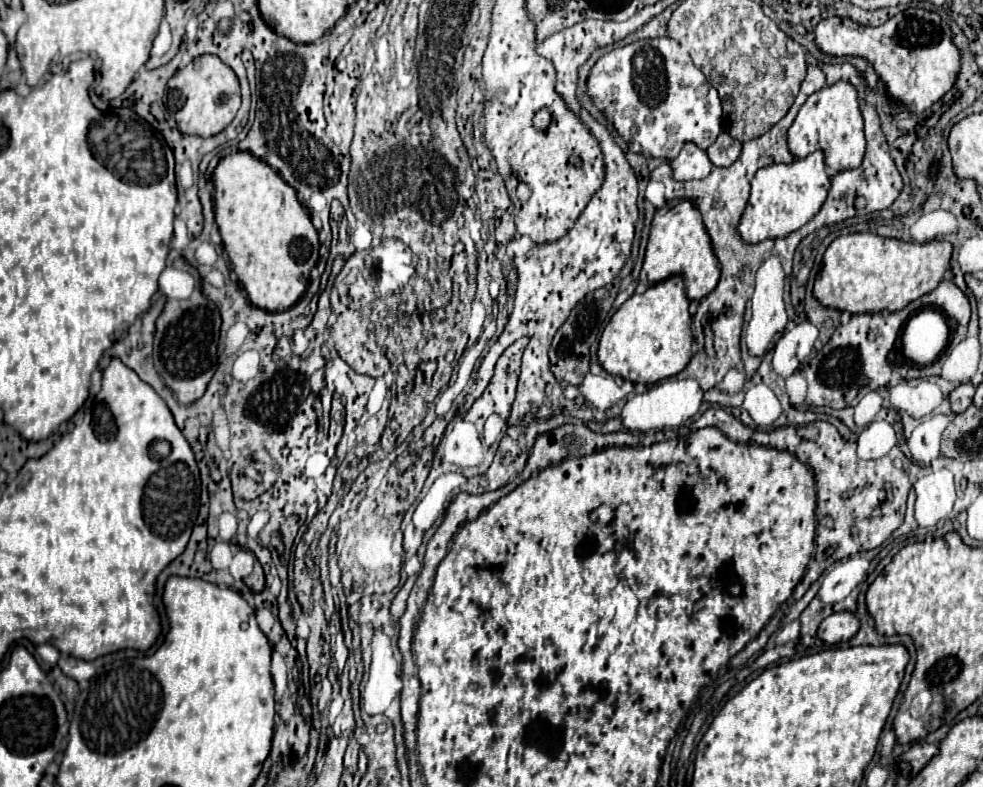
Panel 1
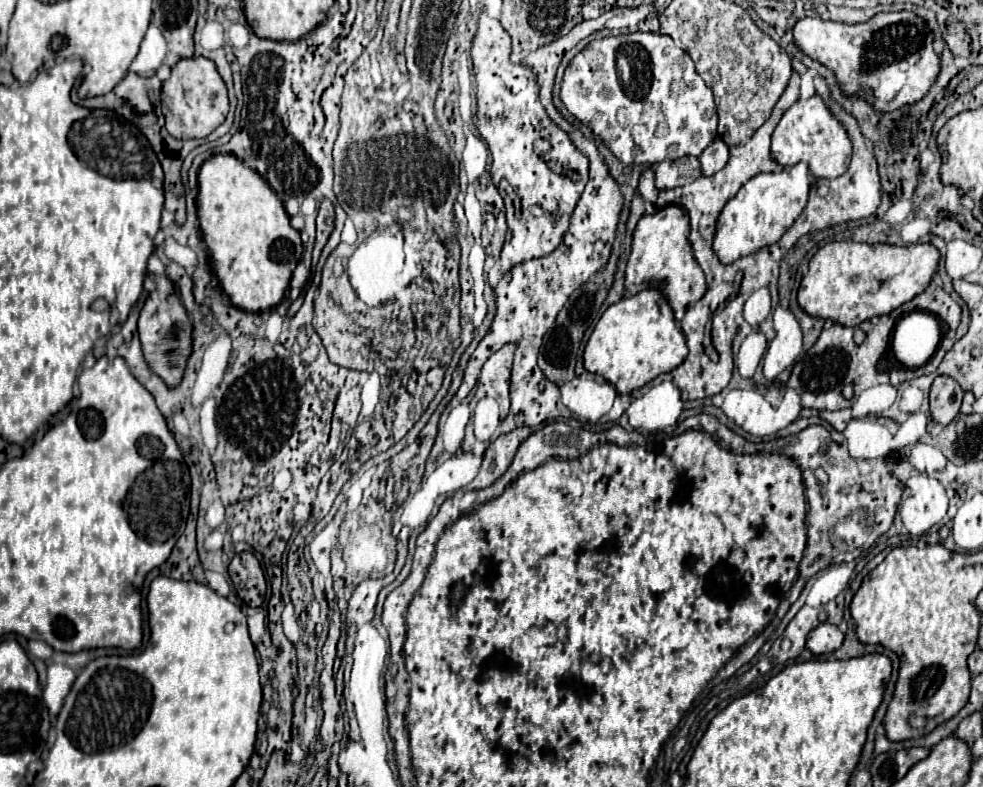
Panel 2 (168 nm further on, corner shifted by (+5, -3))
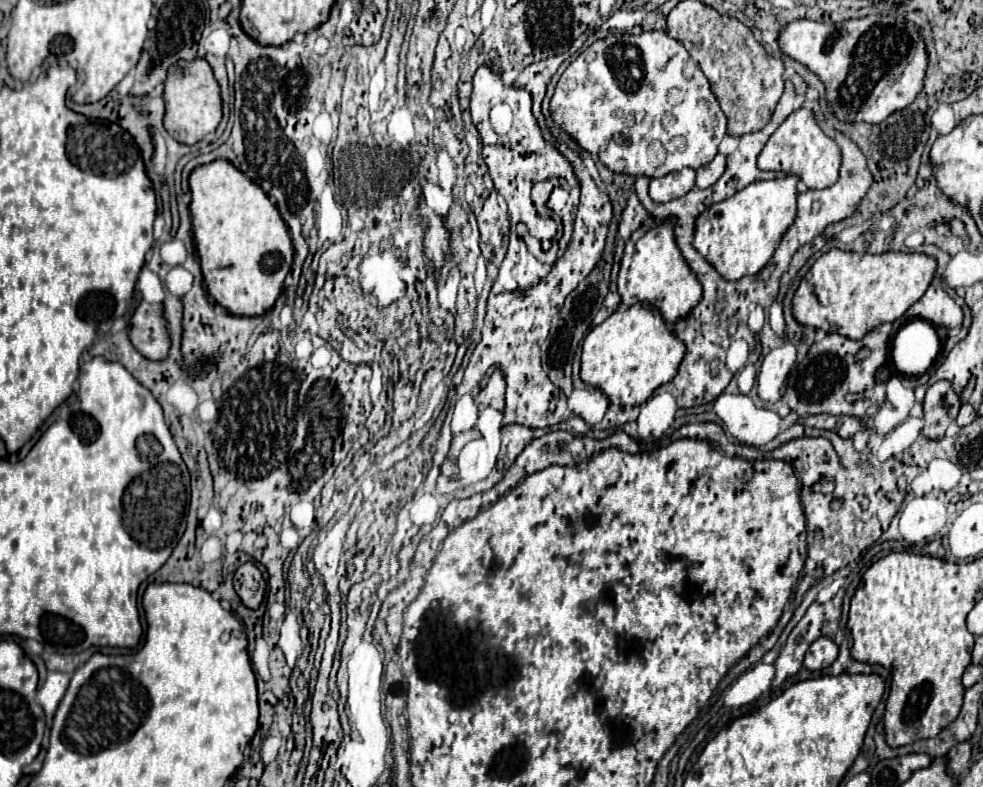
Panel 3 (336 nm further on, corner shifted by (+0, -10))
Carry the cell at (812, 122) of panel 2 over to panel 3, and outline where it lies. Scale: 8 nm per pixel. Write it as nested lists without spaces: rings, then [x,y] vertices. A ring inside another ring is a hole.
[[[798,109],[786,117],[786,121],[770,135],[762,153],[758,155],[758,169],[794,173],[806,183],[808,189],[826,189],[838,181],[840,149],[836,141],[826,137],[818,127],[810,109]]]

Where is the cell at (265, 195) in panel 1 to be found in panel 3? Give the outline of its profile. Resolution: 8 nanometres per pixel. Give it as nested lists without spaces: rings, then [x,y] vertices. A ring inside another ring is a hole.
[[[212,161],[206,165],[196,167],[190,173],[190,215],[192,215],[192,233],[196,255],[200,259],[204,287],[208,295],[214,297],[218,305],[222,305],[232,315],[264,315],[268,309],[274,307],[276,299],[282,293],[282,285],[286,275],[290,273],[294,247],[288,237],[288,227],[280,217],[278,209],[266,197],[266,193],[250,181],[242,171],[238,171],[230,161]]]

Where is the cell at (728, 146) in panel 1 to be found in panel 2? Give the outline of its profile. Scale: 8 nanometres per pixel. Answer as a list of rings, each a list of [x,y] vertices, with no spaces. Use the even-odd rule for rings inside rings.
[[[717,138],[717,140],[699,156],[701,172],[703,172],[705,176],[713,176],[715,172],[719,172],[719,170],[725,166],[727,160],[729,160],[729,148],[727,148],[727,144],[725,144],[721,138]]]

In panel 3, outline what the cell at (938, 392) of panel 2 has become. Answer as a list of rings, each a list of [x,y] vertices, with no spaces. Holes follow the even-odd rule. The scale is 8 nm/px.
[[[936,381],[928,387],[926,397],[922,401],[924,409],[924,429],[922,433],[928,439],[944,437],[946,427],[956,419],[960,411],[960,399],[954,393],[948,381]]]

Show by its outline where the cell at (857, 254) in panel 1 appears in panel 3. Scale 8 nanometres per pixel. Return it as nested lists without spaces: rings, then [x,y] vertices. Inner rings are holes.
[[[832,249],[816,259],[806,277],[800,281],[792,315],[800,325],[840,333],[848,339],[862,339],[874,327],[896,321],[928,289],[936,271],[936,259],[924,253],[852,253]]]

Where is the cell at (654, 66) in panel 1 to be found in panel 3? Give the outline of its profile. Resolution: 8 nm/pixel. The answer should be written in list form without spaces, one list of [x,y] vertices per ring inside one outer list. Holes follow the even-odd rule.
[[[642,31],[640,35],[630,35],[630,33],[614,33],[614,35],[608,35],[606,39],[598,39],[594,41],[590,47],[586,47],[568,67],[566,71],[562,73],[562,77],[558,79],[556,83],[556,89],[554,89],[554,95],[550,99],[550,113],[552,113],[552,119],[556,121],[556,125],[566,131],[582,149],[586,149],[588,153],[592,155],[598,155],[600,161],[614,173],[626,173],[626,175],[632,175],[632,177],[638,177],[638,175],[644,175],[644,177],[650,177],[650,179],[656,179],[656,177],[664,177],[666,173],[672,173],[672,171],[678,171],[678,169],[684,169],[684,167],[690,167],[690,169],[698,169],[706,163],[710,163],[716,153],[718,153],[718,145],[722,141],[722,137],[726,135],[726,115],[722,113],[714,93],[710,91],[710,83],[708,79],[704,77],[704,73],[700,71],[698,63],[688,55],[688,51],[676,41],[672,39],[666,31]]]

